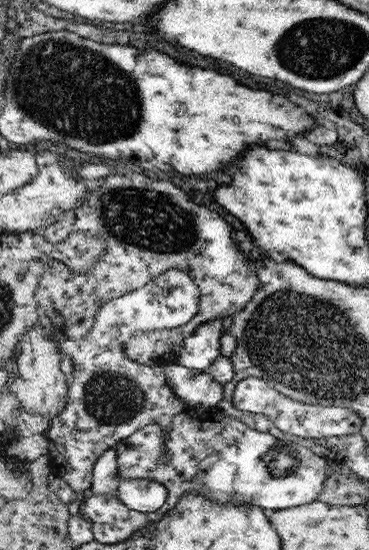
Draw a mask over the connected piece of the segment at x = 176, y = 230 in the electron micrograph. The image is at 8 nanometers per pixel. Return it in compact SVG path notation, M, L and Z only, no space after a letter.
M147 172L146 174L134 174L134 176L120 176L120 173L113 173L100 180L99 184L92 185L92 193L80 202L76 209L68 211L64 219L38 230L38 233L54 246L66 242L72 232L96 234L100 238L106 238L107 243L105 255L102 255L100 261L96 261L94 267L86 273L74 271L70 265L61 260L50 259L39 288L38 299L41 310L56 325L57 332L75 341L85 339L94 331L98 315L106 304L150 284L168 269L176 268L188 274L198 285L201 293L199 307L194 318L177 327L176 330L168 331L166 336L162 337L162 340L168 340L167 365L176 364L184 339L192 336L196 328L210 320L224 319L226 316L242 311L259 290L260 278L254 276L252 270L240 270L242 260L238 260L238 246L236 246L237 242L234 242L236 234L232 226L220 214L212 212L210 208L194 204L190 196L184 194L180 188L176 188L172 182L159 180Z

